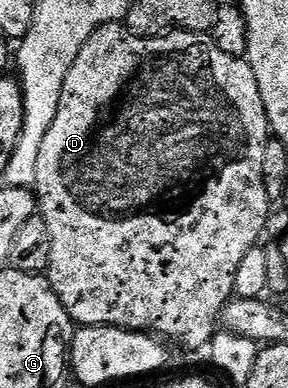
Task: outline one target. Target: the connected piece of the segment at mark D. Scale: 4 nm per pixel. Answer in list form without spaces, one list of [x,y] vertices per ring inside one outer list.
[[[119,21],[104,24],[86,40],[66,76],[58,114],[38,156],[34,188],[39,196],[39,215],[47,222],[52,238],[46,275],[54,294],[60,296],[62,306],[68,311],[68,317],[77,325],[147,332],[169,341],[181,340],[188,348],[211,345],[218,332],[216,323],[217,326],[221,323],[224,308],[233,299],[238,265],[242,258],[246,258],[246,250],[261,243],[260,235],[268,224],[268,184],[264,181],[264,163],[268,160],[270,129],[266,106],[247,59],[226,54],[214,41],[208,44],[211,38],[205,33],[179,30],[162,36],[138,36]]]

